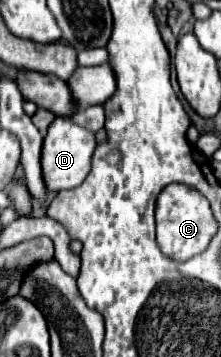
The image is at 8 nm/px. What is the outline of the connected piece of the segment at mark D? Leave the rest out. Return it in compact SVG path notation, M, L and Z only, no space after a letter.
M56 117L48 127L48 135L42 145L42 173L46 175L46 187L50 187L50 191L80 187L90 173L94 149L96 137L90 129L80 127L70 117Z

